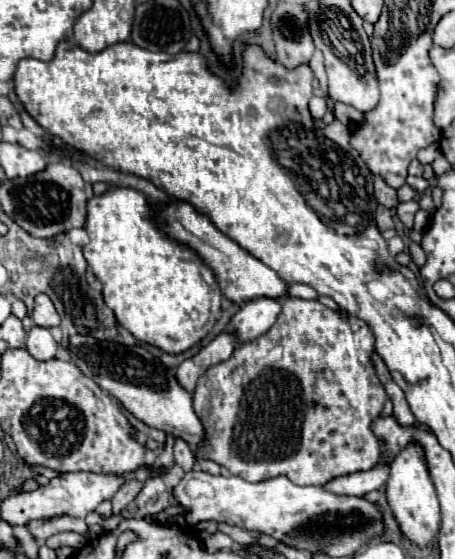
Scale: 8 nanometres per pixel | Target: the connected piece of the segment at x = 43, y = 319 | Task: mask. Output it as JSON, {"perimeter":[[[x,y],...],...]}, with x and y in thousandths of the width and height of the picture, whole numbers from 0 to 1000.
{"perimeter":[[[86,526],[77,533],[68,569],[73,569],[73,580],[81,580],[81,583],[99,583],[99,587],[130,583],[130,562],[125,562],[125,555],[103,526]]]}

